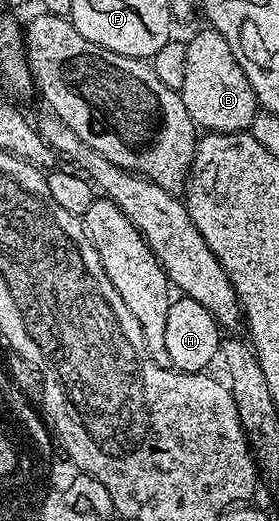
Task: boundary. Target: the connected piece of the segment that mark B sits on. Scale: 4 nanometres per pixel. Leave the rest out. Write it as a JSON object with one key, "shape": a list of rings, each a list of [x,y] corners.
{"shape":[[[213,29],[198,31],[186,43],[186,60],[184,61],[184,85],[180,92],[184,101],[184,109],[188,109],[188,117],[194,122],[195,128],[206,133],[223,131],[245,131],[249,129],[260,108],[258,99],[254,96],[252,85],[248,85],[248,77],[244,77],[244,69],[232,57],[232,49],[228,49],[228,41],[222,34]]]}

